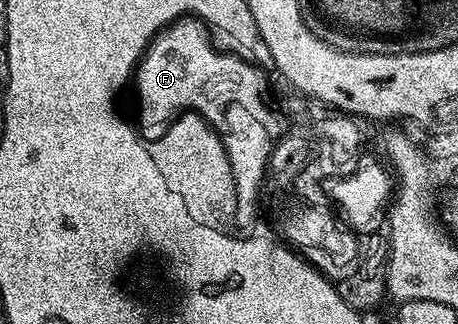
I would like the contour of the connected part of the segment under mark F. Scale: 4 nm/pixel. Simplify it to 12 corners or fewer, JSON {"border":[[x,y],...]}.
{"border":[[168,23],[137,69],[139,134],[184,113],[209,126],[231,101],[280,112],[258,66]]}

